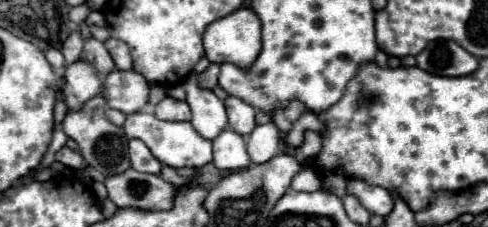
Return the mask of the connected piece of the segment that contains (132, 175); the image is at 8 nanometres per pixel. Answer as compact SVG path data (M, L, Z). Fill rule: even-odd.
M126 170L106 178L108 198L118 208L142 208L142 210L168 210L172 208L176 186L164 182L160 176Z

